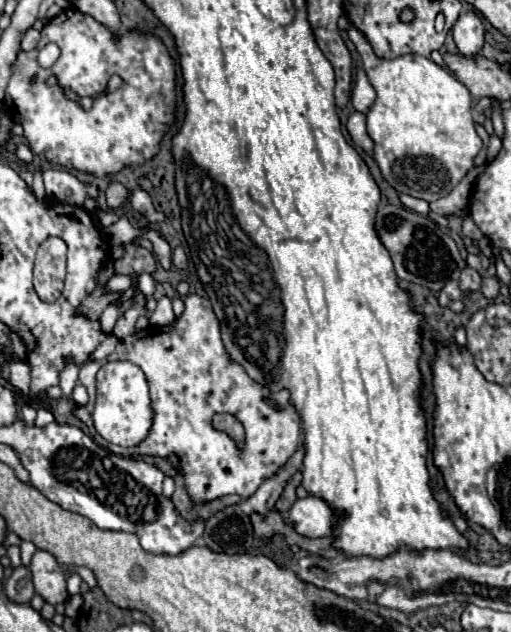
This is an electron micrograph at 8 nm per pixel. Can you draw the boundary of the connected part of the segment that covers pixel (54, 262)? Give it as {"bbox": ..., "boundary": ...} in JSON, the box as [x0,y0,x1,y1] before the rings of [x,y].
{"bbox":[34,238,66,302],"boundary":[[[48,238],[40,244],[34,262],[34,288],[44,302],[56,302],[66,276],[66,242]]]}

